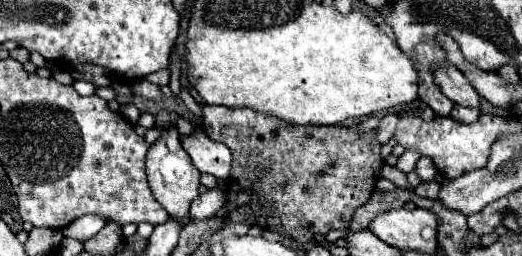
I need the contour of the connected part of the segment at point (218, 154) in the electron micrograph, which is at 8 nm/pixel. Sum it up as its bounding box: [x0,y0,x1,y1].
[182,130,232,178]

